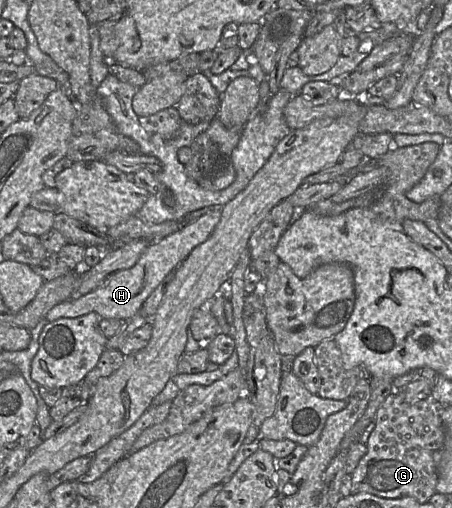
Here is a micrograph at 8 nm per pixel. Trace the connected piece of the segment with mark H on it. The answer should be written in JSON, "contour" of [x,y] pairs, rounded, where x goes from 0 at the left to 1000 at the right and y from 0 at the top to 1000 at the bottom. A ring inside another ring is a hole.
{"contour":[[[491,413],[465,415],[429,435],[403,437],[405,443],[389,457],[334,476],[296,524],[283,530],[265,531],[254,539],[237,545],[223,561],[206,573],[175,585],[173,589],[142,593],[117,606],[102,618],[104,634],[115,634],[133,626],[170,626],[199,614],[217,618],[226,628],[261,628],[274,632],[303,618],[327,583],[361,553],[361,549],[423,498],[438,482],[454,476],[478,443],[487,435]]]}

